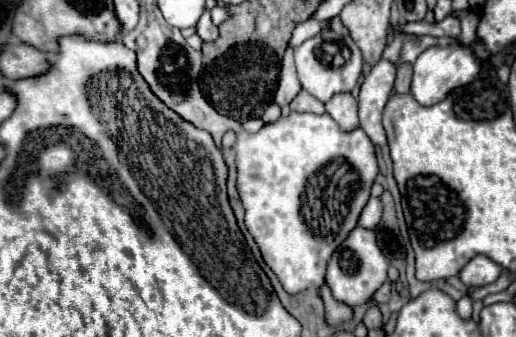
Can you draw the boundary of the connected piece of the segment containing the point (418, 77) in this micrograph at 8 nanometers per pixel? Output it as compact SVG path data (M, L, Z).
M453 43L449 47L429 47L423 51L415 65L413 65L413 79L411 79L411 95L415 101L423 107L431 107L439 101L443 101L453 89L465 87L473 81L473 77L479 73L481 65L473 59L471 47L463 43Z

